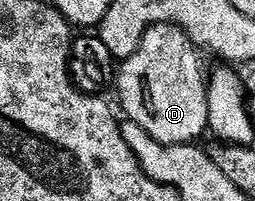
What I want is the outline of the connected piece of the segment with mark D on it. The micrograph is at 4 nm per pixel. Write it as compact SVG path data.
M157 24L141 36L137 52L122 59L117 70L117 91L126 121L137 124L166 146L190 146L208 133L209 100L205 70L199 67L200 51L179 26Z

